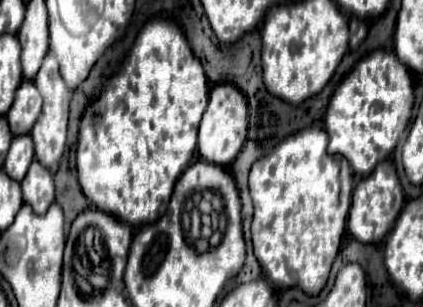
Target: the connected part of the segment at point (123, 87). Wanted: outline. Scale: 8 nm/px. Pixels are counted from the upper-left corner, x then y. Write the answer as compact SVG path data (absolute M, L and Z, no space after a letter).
M164 19L146 23L122 63L120 71L110 77L102 95L86 107L80 121L80 137L76 151L76 169L82 193L96 209L126 221L132 227L142 227L158 221L166 211L178 177L194 159L200 117L208 103L208 81L200 61L188 47L182 29Z

